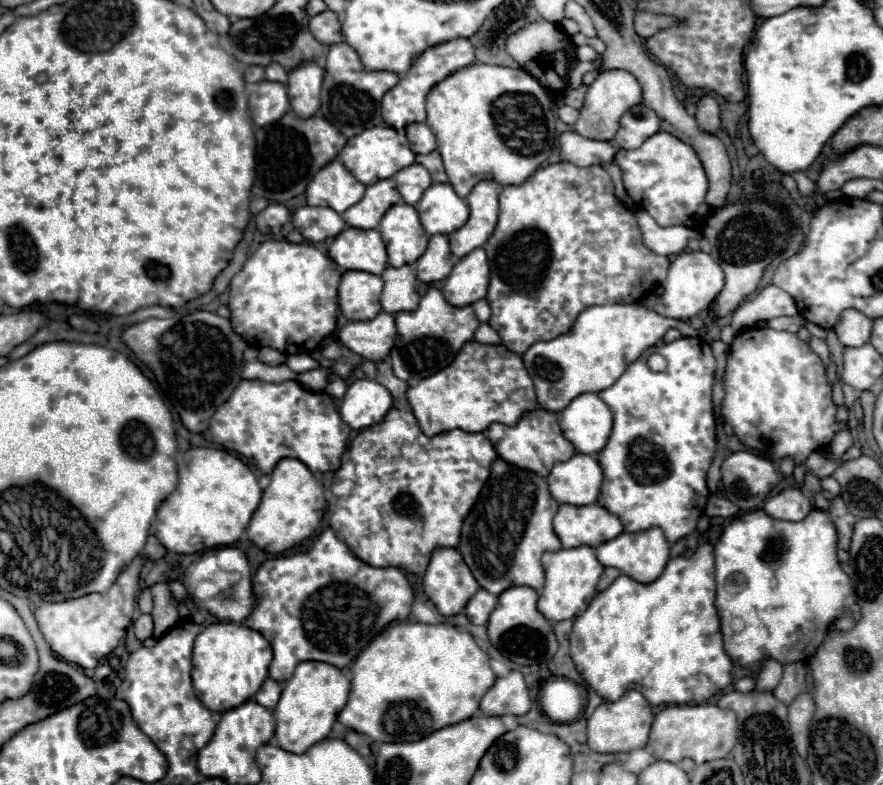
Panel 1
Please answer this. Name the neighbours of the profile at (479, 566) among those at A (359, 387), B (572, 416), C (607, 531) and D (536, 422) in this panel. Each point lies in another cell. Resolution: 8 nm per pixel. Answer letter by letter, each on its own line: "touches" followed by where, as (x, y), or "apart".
A: apart
B: apart
C: touches (553, 527)
D: touches (521, 467)

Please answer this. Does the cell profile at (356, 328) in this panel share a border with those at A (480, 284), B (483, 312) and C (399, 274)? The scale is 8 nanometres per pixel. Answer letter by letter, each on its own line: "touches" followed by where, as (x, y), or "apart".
A: apart
B: apart
C: touches (387, 312)

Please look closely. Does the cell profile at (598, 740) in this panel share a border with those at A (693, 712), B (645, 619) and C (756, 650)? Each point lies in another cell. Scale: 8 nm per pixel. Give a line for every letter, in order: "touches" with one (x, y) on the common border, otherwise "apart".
A: touches (649, 729)
B: touches (638, 691)
C: apart

